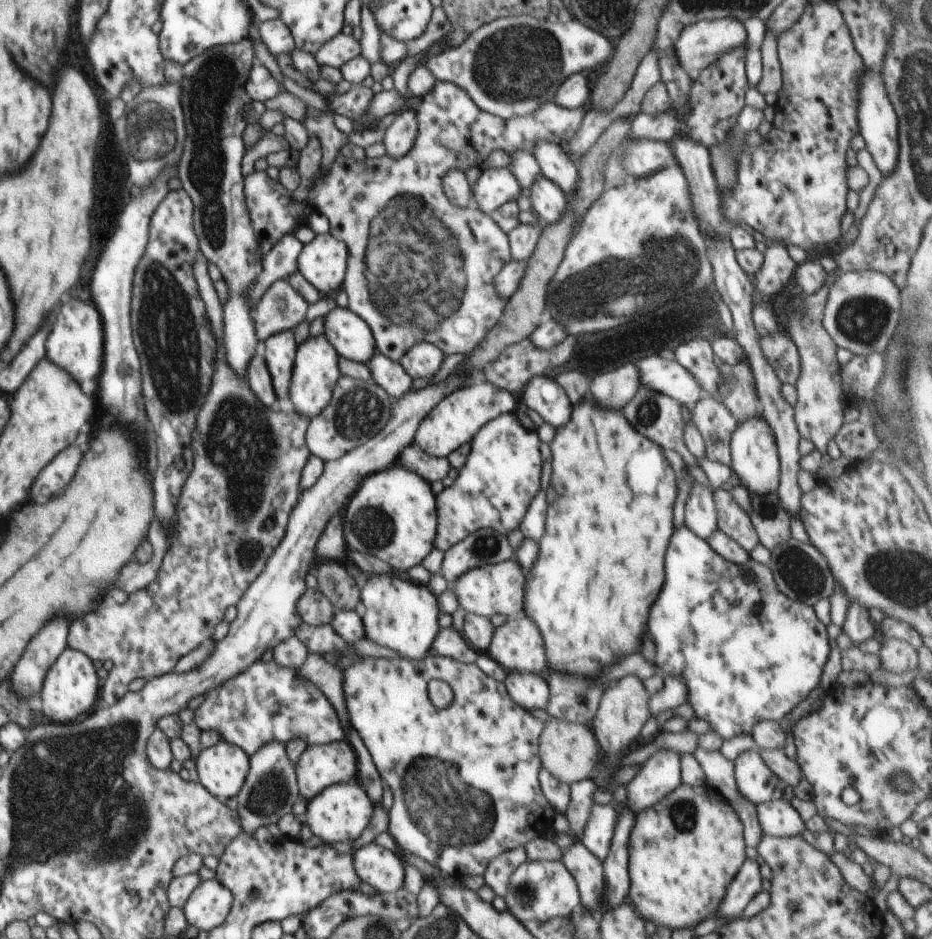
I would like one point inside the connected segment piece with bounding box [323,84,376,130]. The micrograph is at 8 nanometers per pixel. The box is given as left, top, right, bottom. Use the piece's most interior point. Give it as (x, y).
(354, 103)

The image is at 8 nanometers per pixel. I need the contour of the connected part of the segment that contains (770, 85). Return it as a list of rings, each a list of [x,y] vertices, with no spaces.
[[[768,29],[761,44],[761,55],[763,62],[763,75],[756,88],[760,94],[778,93],[783,85],[781,62],[777,51],[777,40],[779,37]]]

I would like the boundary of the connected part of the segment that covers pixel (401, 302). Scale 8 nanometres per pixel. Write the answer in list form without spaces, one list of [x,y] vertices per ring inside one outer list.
[[[438,81],[434,88],[423,97],[416,100],[414,107],[416,108],[417,116],[417,137],[415,138],[412,148],[398,158],[390,155],[383,155],[381,157],[370,158],[366,157],[364,160],[354,160],[344,155],[338,155],[332,166],[325,170],[316,173],[313,178],[312,186],[307,194],[306,204],[311,206],[313,211],[325,216],[329,220],[329,233],[338,240],[344,241],[348,247],[348,260],[346,274],[343,280],[343,290],[348,296],[348,308],[357,314],[364,322],[368,324],[372,334],[374,335],[377,350],[386,358],[391,358],[394,362],[399,362],[400,357],[410,350],[417,342],[431,342],[434,346],[438,346],[440,350],[448,357],[454,353],[469,353],[475,349],[485,338],[486,335],[494,328],[494,325],[501,319],[503,315],[507,300],[499,297],[495,289],[494,280],[496,275],[502,270],[502,267],[511,259],[511,250],[509,245],[509,238],[494,221],[490,215],[482,212],[478,206],[468,206],[466,208],[457,207],[449,201],[442,186],[442,177],[450,169],[458,169],[461,171],[468,170],[468,168],[481,169],[482,164],[494,150],[504,150],[509,155],[514,154],[517,150],[527,150],[532,154],[535,144],[538,141],[548,141],[555,145],[561,145],[562,142],[567,144],[576,136],[577,130],[589,111],[588,106],[577,109],[567,109],[558,106],[555,102],[543,103],[543,105],[532,115],[513,116],[508,120],[504,120],[499,116],[484,112],[480,110],[470,95],[462,90],[459,86],[448,81]]]

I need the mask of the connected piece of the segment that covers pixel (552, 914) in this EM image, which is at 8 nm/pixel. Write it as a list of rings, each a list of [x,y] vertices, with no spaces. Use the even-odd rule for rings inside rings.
[[[527,858],[513,870],[508,883],[506,906],[518,920],[549,921],[558,917],[570,917],[581,906],[579,890],[570,871],[560,861],[532,861]]]

